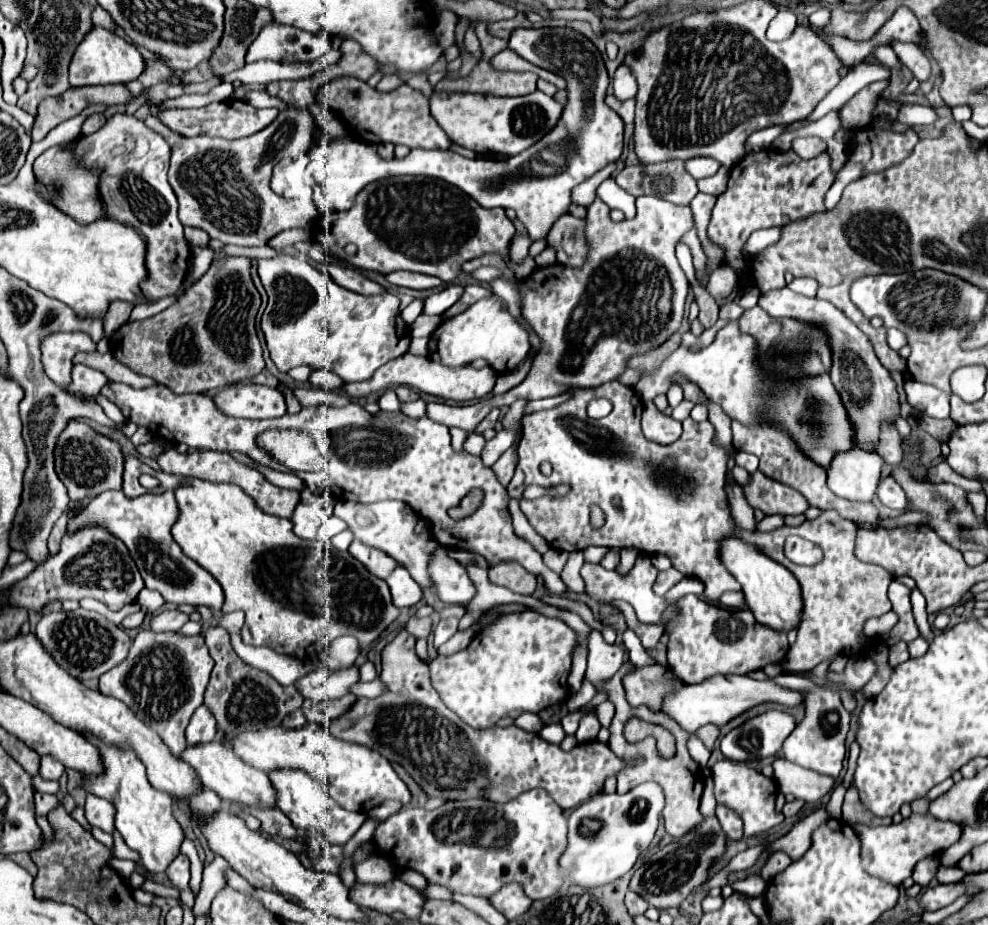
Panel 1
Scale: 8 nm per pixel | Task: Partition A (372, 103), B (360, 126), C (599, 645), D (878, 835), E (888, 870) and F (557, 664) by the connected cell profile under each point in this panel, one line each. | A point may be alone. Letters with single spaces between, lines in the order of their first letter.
A B
C
D E
F

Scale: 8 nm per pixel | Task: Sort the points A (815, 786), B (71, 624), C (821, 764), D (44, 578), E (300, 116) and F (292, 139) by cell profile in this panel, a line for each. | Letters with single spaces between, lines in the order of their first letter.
A
B
C
D
E F

